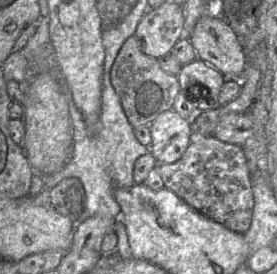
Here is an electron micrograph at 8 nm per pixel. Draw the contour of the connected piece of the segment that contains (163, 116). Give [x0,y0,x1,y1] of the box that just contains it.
[150,109,192,163]

